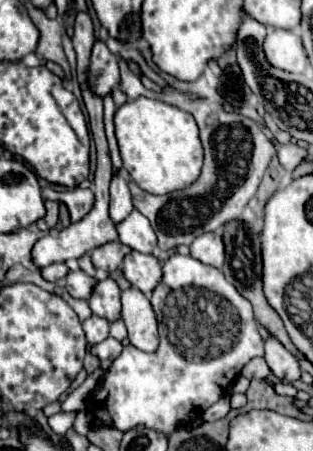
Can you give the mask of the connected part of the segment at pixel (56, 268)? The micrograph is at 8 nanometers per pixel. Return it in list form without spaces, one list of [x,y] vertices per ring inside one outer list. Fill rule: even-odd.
[[[53,263],[49,267],[43,267],[41,269],[41,275],[45,275],[45,279],[53,281],[53,283],[65,283],[65,277],[69,273],[69,267],[65,263]]]

